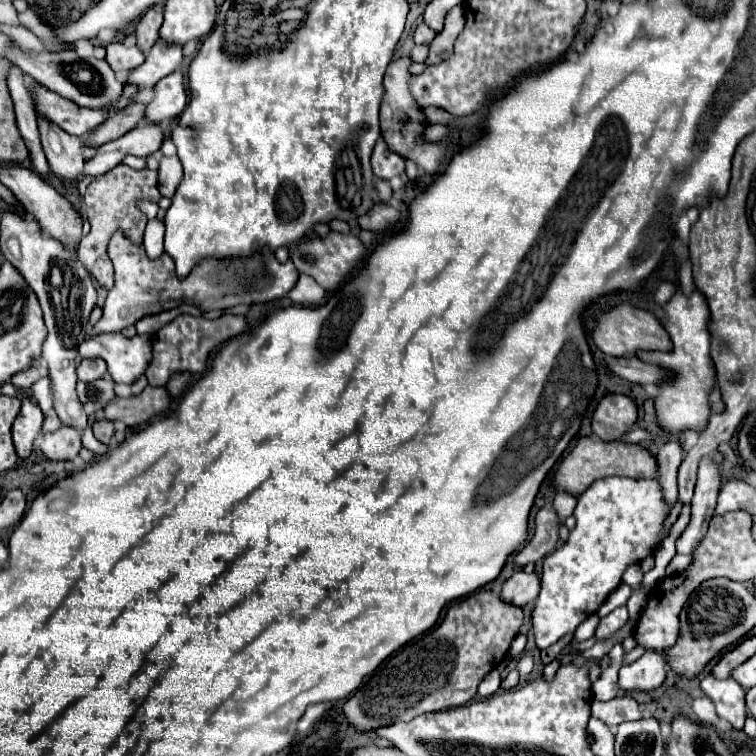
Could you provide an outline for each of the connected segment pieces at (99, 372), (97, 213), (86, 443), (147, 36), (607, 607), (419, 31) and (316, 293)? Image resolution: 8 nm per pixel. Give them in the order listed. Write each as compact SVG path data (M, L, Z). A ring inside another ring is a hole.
M90 358L90 360L82 360L76 368L76 374L82 382L94 382L98 378L102 378L106 374L106 362L100 358Z
M124 164L112 168L110 172L98 176L96 180L92 180L88 184L84 202L86 202L86 216L90 222L90 232L86 236L80 238L78 244L78 260L86 266L86 270L98 280L98 284L106 290L110 290L114 286L114 268L112 262L106 254L106 246L110 236L120 228L124 230L124 234L134 242L134 244L142 244L142 232L146 228L146 216L136 208L136 200L146 198L146 200L160 200L160 192L158 192L158 174L152 170L132 170Z
M90 415L88 417L88 425L82 435L82 445L83 445L83 447L85 447L97 454L103 455L104 453L107 452L107 446L102 444L100 441L98 441L95 438L95 436L93 434L93 430L92 430L92 425L93 425L94 421L95 421L95 416Z
M156 6L156 8L150 8L142 18L140 22L136 24L136 38L138 38L138 48L148 54L148 50L154 46L154 42L160 38L160 26L162 26L162 12L164 8L162 6Z
M620 584L620 586L618 586L618 588L608 596L608 600L602 604L602 608L598 610L598 614L600 614L600 616L606 616L606 614L612 612L614 608L624 606L626 600L630 598L630 594L632 594L632 588L626 586L626 584Z
M420 24L414 32L414 42L416 44L430 44L434 38L434 30L430 30L426 24Z
M300 274L296 286L288 292L288 298L300 306L320 306L326 302L326 290L318 286L312 276Z

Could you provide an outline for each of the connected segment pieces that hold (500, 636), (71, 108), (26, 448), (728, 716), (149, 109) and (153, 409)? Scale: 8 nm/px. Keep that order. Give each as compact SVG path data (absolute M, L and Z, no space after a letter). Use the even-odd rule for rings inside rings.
M480 590L476 594L470 594L468 598L454 602L442 624L436 626L434 630L418 636L410 644L406 644L398 654L388 658L356 692L354 696L348 698L344 704L344 714L348 722L360 732L376 732L380 726L392 726L396 722L410 722L412 718L424 714L424 712L440 712L448 708L458 708L468 704L470 700L476 698L478 684L482 682L484 674L494 670L508 654L512 638L518 634L522 626L524 614L522 608L510 606L500 602L500 598L492 592Z
M124 82L122 96L118 98L118 102L114 102L106 108L82 108L82 106L74 104L72 100L66 100L62 96L58 96L56 92L46 90L44 86L36 84L36 92L34 92L36 102L34 104L46 120L58 124L64 132L68 132L72 136L82 136L82 134L94 130L96 126L100 126L110 114L124 110L136 92L138 92L136 84Z
M4 384L2 394L7 396L16 396L22 402L21 409L12 426L13 444L16 446L16 452L20 458L28 458L32 452L32 442L42 430L44 414L38 404L34 404L28 396L24 396L14 384Z
M708 674L702 680L702 690L706 692L706 696L712 698L720 718L728 720L736 730L744 728L744 720L748 716L744 702L744 688L734 678L718 680L712 678L712 674Z
M180 70L168 74L154 86L154 98L146 104L144 118L150 124L162 124L178 118L186 106L184 76Z
M146 386L142 394L130 398L114 398L108 406L104 406L104 420L124 422L126 426L138 426L148 422L152 416L164 412L170 406L170 396L166 388Z

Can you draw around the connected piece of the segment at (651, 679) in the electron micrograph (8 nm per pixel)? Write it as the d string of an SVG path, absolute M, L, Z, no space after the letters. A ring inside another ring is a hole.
M648 650L642 658L620 668L620 694L630 690L654 690L666 680L666 658L656 650Z

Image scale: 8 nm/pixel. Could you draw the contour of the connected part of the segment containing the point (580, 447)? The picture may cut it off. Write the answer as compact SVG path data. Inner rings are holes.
M586 436L580 438L578 444L570 450L570 454L562 460L560 468L554 474L554 488L558 490L568 490L576 496L580 496L592 482L600 480L600 478L608 478L608 476L628 476L628 478L644 478L644 470L646 470L646 478L656 478L656 456L642 448L640 444L630 444L624 440L616 440L616 442L604 442L596 436Z

